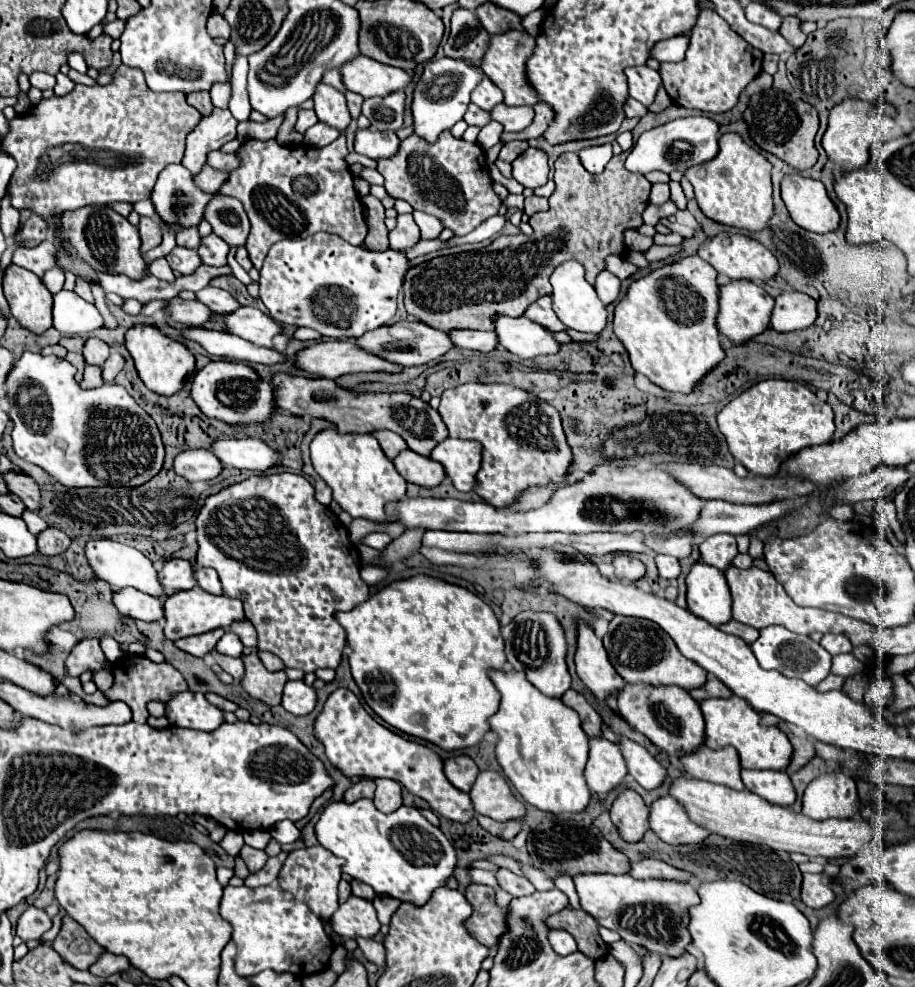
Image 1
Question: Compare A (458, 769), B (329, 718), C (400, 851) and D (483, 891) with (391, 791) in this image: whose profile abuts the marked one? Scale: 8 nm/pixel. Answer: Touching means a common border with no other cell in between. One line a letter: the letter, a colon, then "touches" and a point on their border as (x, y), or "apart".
A: apart
B: touches (391, 779)
C: touches (385, 812)
D: apart

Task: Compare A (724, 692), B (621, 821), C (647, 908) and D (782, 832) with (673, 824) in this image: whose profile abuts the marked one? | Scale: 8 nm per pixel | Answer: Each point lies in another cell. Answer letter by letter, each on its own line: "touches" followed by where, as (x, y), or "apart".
A: apart
B: touches (647, 818)
C: apart
D: touches (688, 815)

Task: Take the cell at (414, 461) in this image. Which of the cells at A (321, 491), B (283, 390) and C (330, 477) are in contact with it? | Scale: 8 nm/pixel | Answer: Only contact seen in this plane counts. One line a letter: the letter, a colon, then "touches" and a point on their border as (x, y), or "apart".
A: apart
B: touches (418, 452)
C: touches (398, 471)

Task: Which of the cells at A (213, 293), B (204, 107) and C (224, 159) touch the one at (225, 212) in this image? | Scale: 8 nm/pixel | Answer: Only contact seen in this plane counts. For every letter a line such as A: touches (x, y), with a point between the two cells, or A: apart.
A: apart
B: apart
C: apart

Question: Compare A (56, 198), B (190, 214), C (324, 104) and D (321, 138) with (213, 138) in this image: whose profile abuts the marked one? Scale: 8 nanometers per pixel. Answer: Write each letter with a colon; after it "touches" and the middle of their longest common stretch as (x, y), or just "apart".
A: touches (185, 139)
B: touches (187, 168)
C: apart
D: apart

